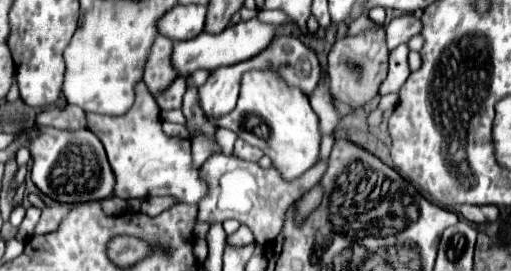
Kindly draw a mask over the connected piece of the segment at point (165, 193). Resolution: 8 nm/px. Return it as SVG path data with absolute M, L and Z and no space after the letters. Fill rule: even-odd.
M145 83L137 85L135 103L125 115L107 117L87 113L87 129L105 145L117 181L115 195L121 199L175 197L177 203L185 203L185 177L201 177L191 159L191 141L167 137L161 131L159 105L149 89L145 89Z

